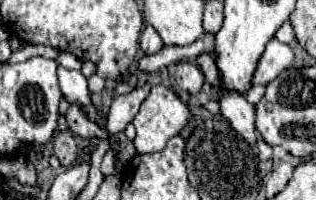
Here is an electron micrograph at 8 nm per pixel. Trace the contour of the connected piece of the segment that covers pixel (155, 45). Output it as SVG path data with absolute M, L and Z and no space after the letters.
M146 26L142 36L140 36L140 48L146 52L146 54L156 54L160 48L164 46L162 38L156 34L156 30L152 26Z

